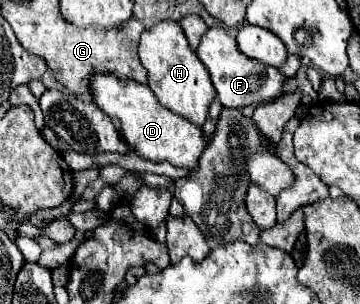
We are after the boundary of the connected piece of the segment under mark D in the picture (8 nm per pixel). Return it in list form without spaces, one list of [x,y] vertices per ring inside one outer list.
[[[93,74],[91,76],[91,94],[93,94],[93,102],[111,118],[117,132],[123,136],[123,140],[129,144],[129,148],[135,154],[139,154],[141,158],[147,158],[151,162],[169,162],[173,166],[187,168],[187,170],[193,170],[197,166],[199,156],[203,154],[203,150],[207,146],[207,140],[203,138],[203,130],[199,126],[195,126],[193,122],[189,122],[187,118],[161,106],[149,86],[139,84],[135,80],[121,80],[113,74]]]

